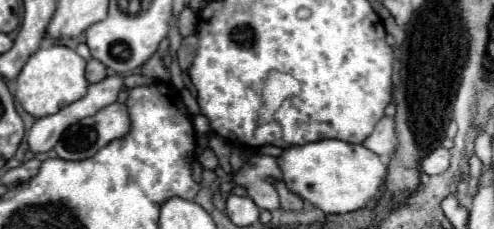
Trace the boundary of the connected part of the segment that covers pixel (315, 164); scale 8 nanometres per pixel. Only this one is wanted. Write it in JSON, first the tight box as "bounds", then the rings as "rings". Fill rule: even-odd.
{"bounds":[277,139,387,213],"rings":[[[323,139],[305,145],[291,145],[277,157],[283,183],[289,191],[319,207],[325,213],[349,213],[365,207],[387,175],[387,165],[365,145],[353,145],[339,139]]]}

